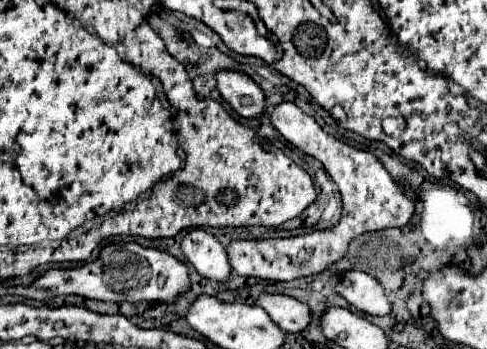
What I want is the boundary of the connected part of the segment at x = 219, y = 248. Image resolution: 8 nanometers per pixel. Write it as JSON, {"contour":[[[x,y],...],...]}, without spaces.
{"contour":[[[196,228],[188,232],[182,240],[182,252],[188,258],[188,264],[192,264],[204,278],[218,282],[228,282],[232,278],[226,246],[206,230]]]}

